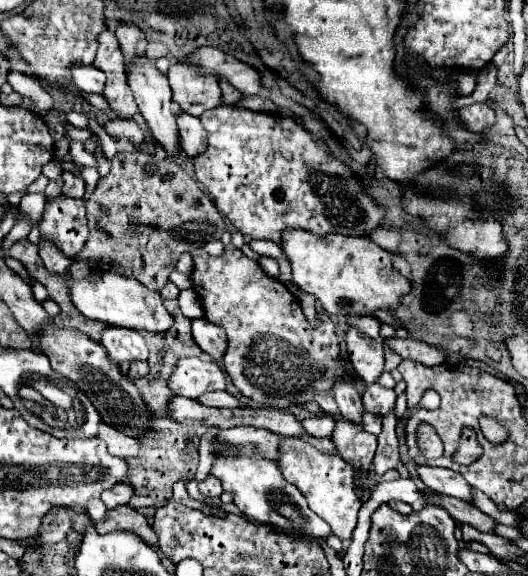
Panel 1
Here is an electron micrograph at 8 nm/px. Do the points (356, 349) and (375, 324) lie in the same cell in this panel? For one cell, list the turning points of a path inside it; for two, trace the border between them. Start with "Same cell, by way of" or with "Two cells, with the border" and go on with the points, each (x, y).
Two cells, with the border (352, 327), (359, 328), (365, 335), (371, 336), (372, 338), (380, 339)

